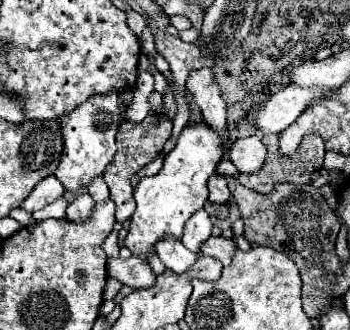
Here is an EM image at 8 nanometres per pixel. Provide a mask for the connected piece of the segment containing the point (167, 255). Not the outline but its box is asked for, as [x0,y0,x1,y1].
[155,238,197,274]

